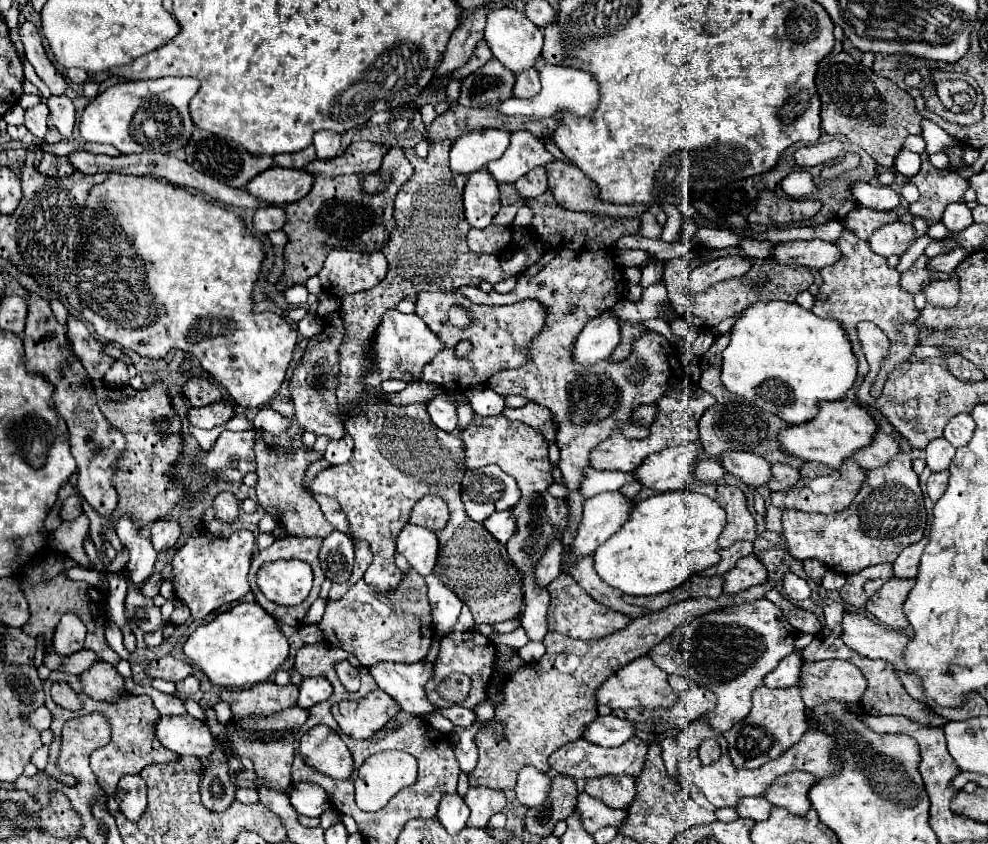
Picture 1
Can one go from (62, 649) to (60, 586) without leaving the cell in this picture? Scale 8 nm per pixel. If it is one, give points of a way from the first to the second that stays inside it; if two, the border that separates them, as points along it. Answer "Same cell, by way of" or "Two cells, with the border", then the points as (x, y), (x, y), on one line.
Two cells, with the border (52, 642), (60, 618), (66, 612), (73, 612), (82, 619), (87, 628), (84, 647)

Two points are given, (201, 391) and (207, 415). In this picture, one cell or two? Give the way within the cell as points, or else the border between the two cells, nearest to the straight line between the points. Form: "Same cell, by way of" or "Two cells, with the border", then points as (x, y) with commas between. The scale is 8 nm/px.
Two cells, with the border (188, 406), (201, 408), (202, 406), (207, 406), (213, 404), (214, 402), (220, 401), (222, 398)

